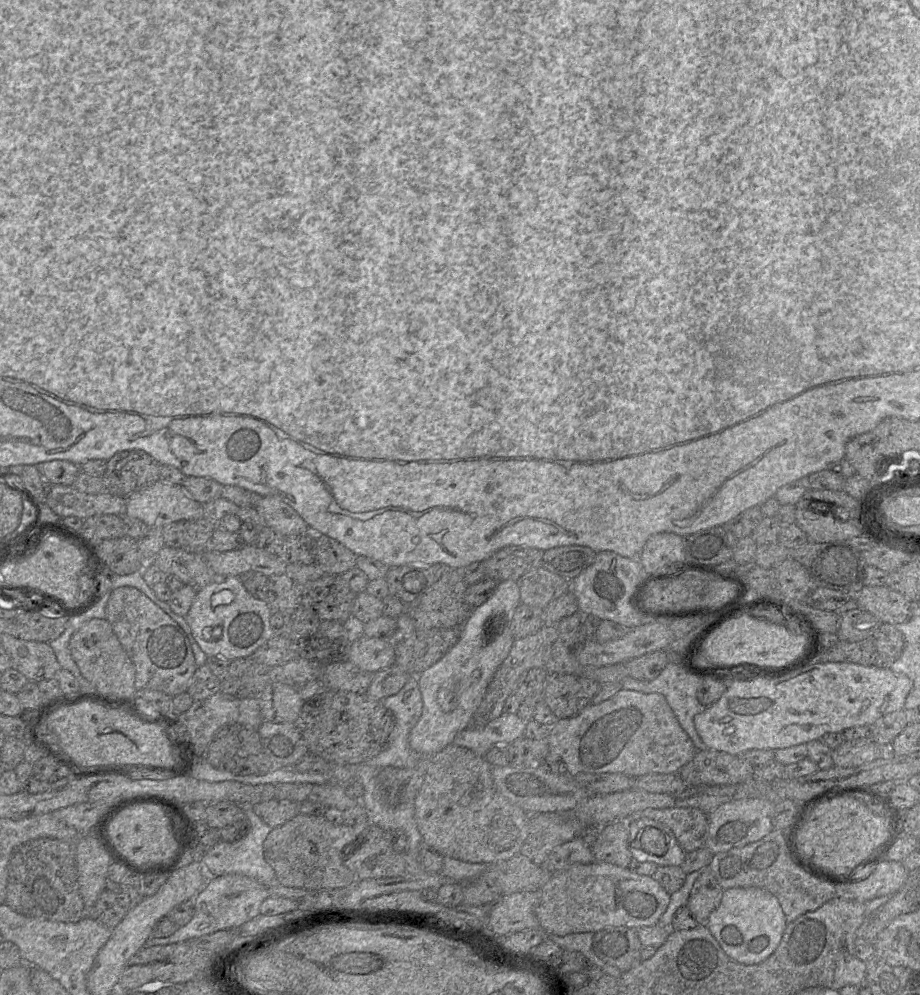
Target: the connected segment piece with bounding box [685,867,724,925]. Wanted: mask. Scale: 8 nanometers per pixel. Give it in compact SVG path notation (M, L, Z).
M708 867L699 872L685 905L698 925L705 925L710 914L718 908L723 891Z

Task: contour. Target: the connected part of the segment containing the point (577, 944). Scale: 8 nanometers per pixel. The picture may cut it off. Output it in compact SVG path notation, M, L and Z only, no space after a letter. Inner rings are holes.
M572 933L564 936L560 935L547 935L547 938L554 941L561 947L562 950L577 951L580 952L588 961L588 964L593 964L602 969L604 974L611 975L619 978L622 973L618 968L607 964L601 960L594 953L592 949L592 940L594 933Z

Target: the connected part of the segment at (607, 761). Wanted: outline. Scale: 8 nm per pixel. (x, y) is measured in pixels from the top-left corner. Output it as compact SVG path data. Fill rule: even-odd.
M620 689L611 698L599 704L589 704L573 716L555 720L548 726L547 740L549 753L561 758L565 773L572 777L579 773L621 773L629 777L674 774L688 763L696 752L691 739L681 728L662 695L625 689Z

